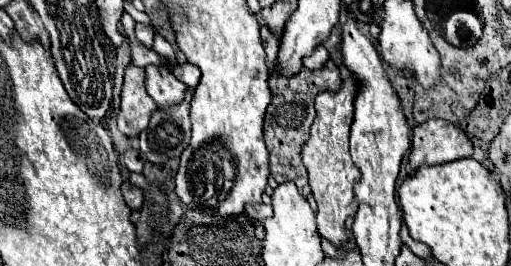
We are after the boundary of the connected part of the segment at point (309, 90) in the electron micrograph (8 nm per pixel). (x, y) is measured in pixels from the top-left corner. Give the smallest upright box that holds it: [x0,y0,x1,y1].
[264,61,342,197]

